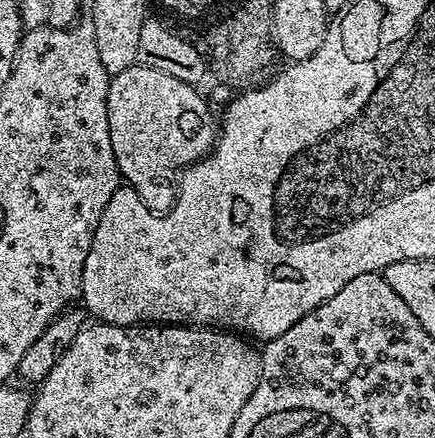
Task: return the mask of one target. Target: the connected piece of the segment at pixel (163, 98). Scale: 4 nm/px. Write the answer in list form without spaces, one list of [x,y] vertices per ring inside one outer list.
[[[136,64],[125,68],[125,72],[114,75],[107,93],[107,111],[109,112],[109,140],[117,156],[122,181],[141,196],[141,200],[150,210],[166,212],[175,205],[177,183],[188,166],[206,158],[212,150],[221,129],[217,114],[207,107],[207,102],[195,91],[189,82],[169,76],[157,68]]]

